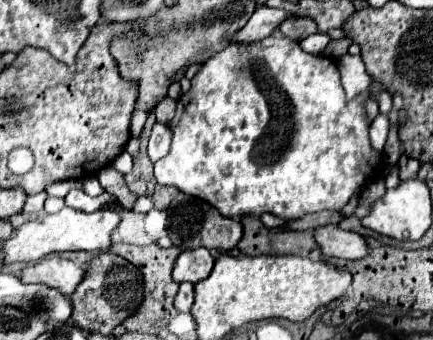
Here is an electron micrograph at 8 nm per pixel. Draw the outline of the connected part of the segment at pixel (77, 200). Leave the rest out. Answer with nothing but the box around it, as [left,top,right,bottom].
[65,190,117,214]

